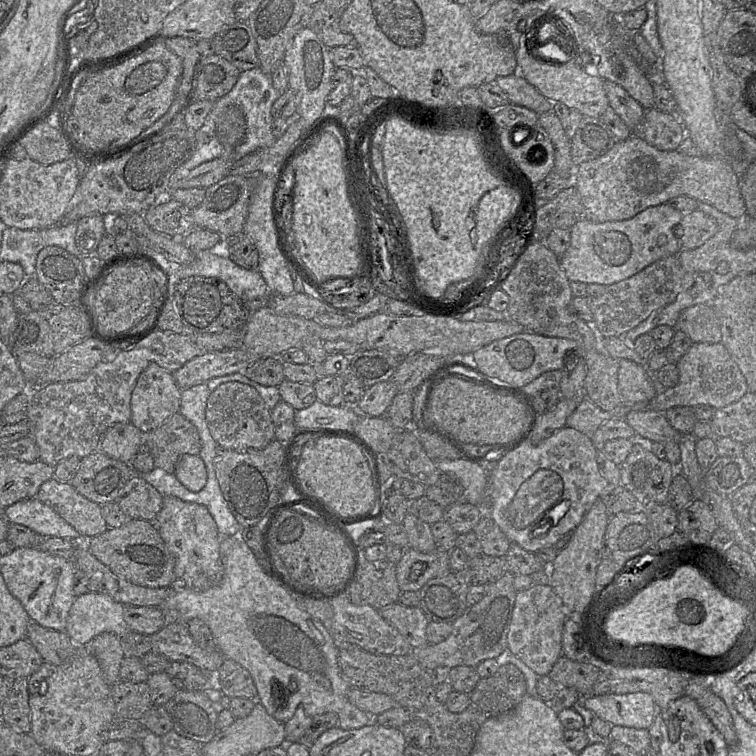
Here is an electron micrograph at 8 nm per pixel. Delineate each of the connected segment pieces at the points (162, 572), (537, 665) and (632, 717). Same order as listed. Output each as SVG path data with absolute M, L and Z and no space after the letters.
M129 519L121 527L85 540L88 551L120 578L150 588L175 585L174 559L153 522Z
M533 584L524 591L518 591L508 630L507 653L522 660L538 676L549 675L554 664L563 655L563 629L569 615L549 584Z
M642 690L583 696L582 704L613 726L649 729L658 715L653 696Z

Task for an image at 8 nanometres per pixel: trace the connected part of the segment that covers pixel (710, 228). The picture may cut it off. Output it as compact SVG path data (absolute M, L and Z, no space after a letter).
M697 209L684 213L680 224L675 229L675 234L681 240L682 249L696 249L710 240L718 230L717 221Z

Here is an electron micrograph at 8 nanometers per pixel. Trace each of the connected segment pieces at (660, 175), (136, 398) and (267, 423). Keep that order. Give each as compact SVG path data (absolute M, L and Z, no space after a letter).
M631 135L617 142L605 154L577 165L573 184L580 194L584 218L593 222L629 219L651 206L681 195L713 204L726 214L742 220L747 216L747 209L741 193L741 180L728 159L689 156L678 150L659 150L640 136Z
M150 363L132 391L130 422L144 434L155 430L179 412L181 391L172 373Z
M236 381L220 384L209 394L205 418L211 437L224 449L263 449L275 439L270 411L256 389L247 384Z

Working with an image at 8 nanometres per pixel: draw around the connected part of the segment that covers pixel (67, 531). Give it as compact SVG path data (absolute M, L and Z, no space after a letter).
M36 498L20 500L4 509L3 517L10 524L23 525L41 537L59 537L73 542L80 542L81 537L65 520L63 520L51 507Z

